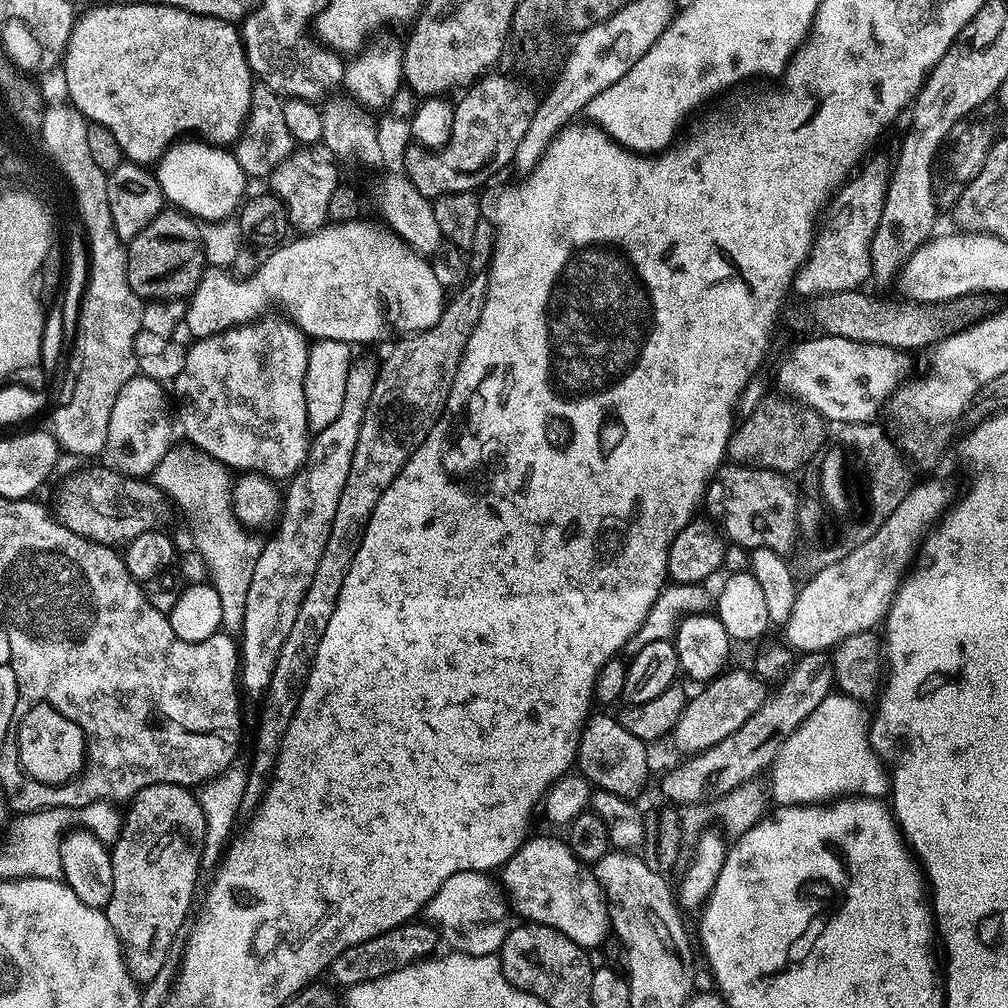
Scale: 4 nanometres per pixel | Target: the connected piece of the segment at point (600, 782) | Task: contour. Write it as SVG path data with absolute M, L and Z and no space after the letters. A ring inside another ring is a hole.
M592 714L589 715L580 733L576 764L584 779L597 789L636 798L640 787L648 780L648 748L649 745L645 741L634 738L634 734L629 734L615 715Z

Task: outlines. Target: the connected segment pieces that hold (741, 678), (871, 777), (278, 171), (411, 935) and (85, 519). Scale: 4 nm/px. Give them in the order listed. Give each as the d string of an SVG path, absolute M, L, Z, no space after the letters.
M725 671L711 682L705 683L704 688L697 696L693 695L688 701L688 705L682 710L682 718L674 726L670 737L670 743L678 751L684 752L685 757L696 756L699 752L710 750L722 738L734 734L758 706L767 700L770 692L763 680L760 680L751 671L748 672L730 672Z
M833 694L810 710L798 730L786 738L772 763L772 796L777 800L777 805L823 804L841 798L864 798L869 795L868 780L872 784L878 783L886 768L879 756L870 755L870 716L867 711L864 713L864 708L865 705L859 700Z
M316 150L293 151L286 162L274 169L266 180L266 184L272 187L269 189L284 203L289 225L300 234L317 232L329 223L330 194L334 194L337 184L342 180L342 176L336 173L337 165L327 155L319 156L314 151Z
M427 922L399 924L386 934L378 934L366 942L358 942L358 946L350 946L342 950L342 954L338 954L338 958L334 958L332 963L330 977L332 976L333 982L331 983L341 984L341 989L347 990L356 984L382 978L394 970L402 970L406 966L431 957L437 951L436 944L438 945L438 933L431 924Z
M103 466L88 468L80 472L72 480L72 485L60 496L60 505L54 508L55 515L61 524L65 524L74 534L78 534L87 540L93 540L99 544L109 546L125 546L140 534L155 529L160 524L159 520L164 516L164 504L166 497L144 478L135 478L115 472Z

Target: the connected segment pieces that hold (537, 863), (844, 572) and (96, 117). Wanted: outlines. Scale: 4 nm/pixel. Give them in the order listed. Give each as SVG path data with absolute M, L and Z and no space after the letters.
M556 836L525 839L520 849L499 869L498 880L511 911L513 908L520 915L521 921L557 928L559 932L566 934L566 938L570 938L578 947L585 950L599 949L610 934L608 903L602 886L596 881L595 871L578 858L574 858L574 854L561 837L560 840Z
M932 478L923 479L926 481L918 486L913 485L909 489L906 498L902 498L902 502L898 502L894 514L890 514L890 518L886 518L886 522L882 522L882 526L878 526L878 531L871 538L866 538L866 542L862 542L862 546L858 546L854 550L850 550L850 554L838 558L838 562L819 569L815 573L817 576L812 576L805 584L803 581L799 585L794 610L790 610L790 618L782 626L783 643L791 648L793 653L828 652L841 641L850 638L850 634L873 631L888 615L888 607L892 604L897 589L900 588L900 581L909 571L913 561L917 559L917 557L915 558L916 552L918 556L918 549L925 543L930 529L944 515L950 504L943 482L928 479Z
M155 2L148 4L100 4L88 13L81 15L74 27L67 50L64 51L62 71L66 74L66 90L71 107L77 108L84 119L106 126L114 138L118 138L118 146L122 146L125 157L133 164L152 166L164 155L164 151L177 143L178 138L195 134L199 139L217 146L232 146L244 133L244 124L248 121L248 111L252 101L254 75L247 64L244 53L244 41L241 40L241 29L233 21L219 20L213 16L199 16L174 6L158 6Z

